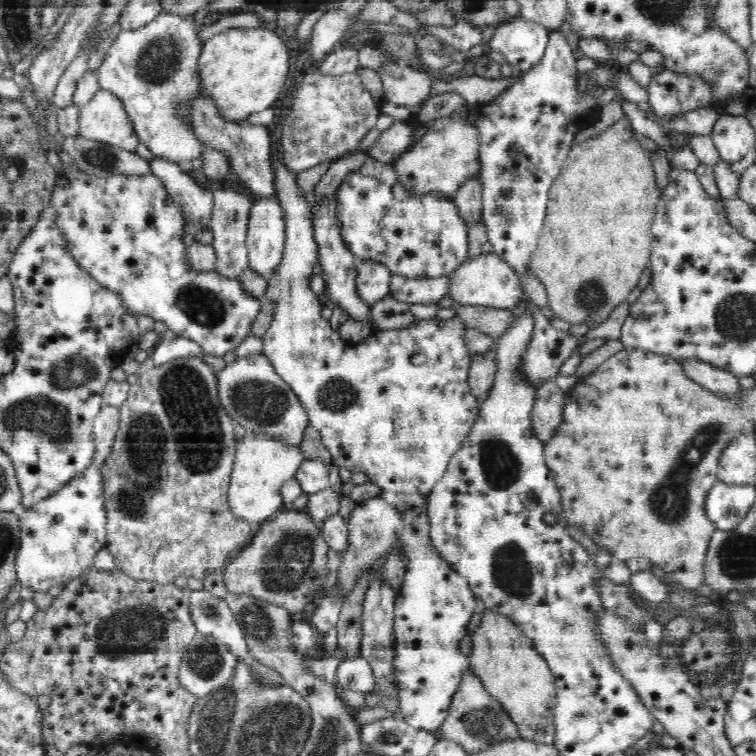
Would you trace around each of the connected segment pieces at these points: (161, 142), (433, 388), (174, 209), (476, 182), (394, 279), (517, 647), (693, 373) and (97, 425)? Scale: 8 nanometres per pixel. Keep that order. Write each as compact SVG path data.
M162 11L144 27L121 30L97 69L100 90L119 98L135 134L153 156L176 163L190 164L206 148L194 133L193 122L177 109L192 107L201 89L198 28L200 24L190 18Z
M276 149L273 153L279 156L276 158L278 162L274 166L275 186L277 198L284 211L285 244L282 260L280 260L278 268L274 270L271 276L267 277L268 285L264 298L268 298L270 302L274 303L274 316L270 328L268 328L268 332L263 336L262 353L274 365L276 372L290 385L294 393L296 393L302 406L306 409L309 425L319 432L321 441L326 445L333 461L340 468L350 470L351 472L364 472L370 482L376 484L376 486L380 486L380 484L378 484L378 478L376 478L376 476L378 476L378 474L376 474L376 472L378 472L378 466L407 466L406 468L400 468L400 474L392 474L396 482L390 484L390 486L394 486L396 490L398 490L398 486L400 486L400 490L394 492L394 494L412 494L412 492L428 494L445 475L452 456L464 446L465 438L469 435L470 429L480 412L480 403L478 403L476 397L472 395L467 381L469 379L471 355L464 342L464 332L467 330L465 321L460 320L456 316L451 319L440 320L437 318L415 319L414 322L406 326L406 328L376 331L359 343L347 343L346 340L342 340L342 336L340 336L339 332L331 328L329 320L324 319L322 315L320 315L325 301L313 292L308 285L308 278L312 276L312 272L314 272L314 266L320 264L320 252L318 250L317 241L313 235L311 199L302 195L302 191L296 187L297 173L286 168L284 160L281 160L280 150Z
M63 163L54 169L56 169L56 182L49 204L56 209L56 221L58 221L56 225L64 233L66 249L70 249L70 253L72 253L74 260L78 262L78 265L90 273L98 283L102 284L102 287L106 287L106 290L118 292L118 295L122 297L122 307L126 307L126 311L134 312L134 314L148 314L154 320L166 322L165 325L168 326L168 329L174 331L176 335L184 336L186 339L198 343L205 354L214 356L223 357L228 352L234 351L236 346L250 336L252 323L260 310L262 300L245 292L237 279L222 278L222 276L212 271L198 272L189 264L188 248L182 244L182 232L184 232L184 224L188 220L185 220L184 212L181 212L181 209L170 199L170 194L166 191L164 183L157 176L154 176L154 173L149 172L144 176L124 176L117 173L111 173L110 176L104 177L90 176Z
M472 176L452 198L467 225L482 219L482 184L478 176Z
M391 275L391 296L406 304L436 303L446 296L450 288L449 275L434 279L410 279L402 275Z
M485 608L482 620L476 631L471 634L472 652L466 657L470 664L469 673L483 682L486 690L502 705L503 712L518 725L520 737L537 743L552 745L555 741L553 708L556 700L554 674L548 670L542 655L534 650L531 640L522 634L514 622L506 615L495 614Z
M680 360L688 378L701 384L706 390L724 396L740 396L739 377L722 368L698 360Z
M103 404L100 412L93 422L93 433L95 442L94 458L100 463L100 468L112 452L113 444L119 429L120 411L119 407Z

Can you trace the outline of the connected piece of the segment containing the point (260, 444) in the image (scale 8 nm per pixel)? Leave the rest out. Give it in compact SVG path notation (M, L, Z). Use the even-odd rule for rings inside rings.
M246 431L242 440L237 442L229 482L228 503L235 518L244 519L250 525L256 524L257 526L257 524L266 524L268 519L272 519L270 514L277 514L278 511L283 510L287 504L282 497L282 488L296 476L304 459L299 445L290 447L279 440L270 438L270 435L258 434L258 431Z

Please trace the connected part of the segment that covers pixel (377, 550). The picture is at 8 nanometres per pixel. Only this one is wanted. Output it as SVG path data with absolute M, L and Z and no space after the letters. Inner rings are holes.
M374 497L357 503L352 516L348 518L349 546L341 556L340 568L338 570L337 587L342 595L352 592L358 578L370 568L384 554L388 554L399 540L397 533L392 533L402 522L402 513L386 503L382 497Z

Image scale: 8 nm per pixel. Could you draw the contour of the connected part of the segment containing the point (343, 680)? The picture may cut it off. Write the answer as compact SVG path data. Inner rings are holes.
M360 654L350 659L345 659L337 668L337 685L344 689L368 693L376 685L375 675L370 664Z

